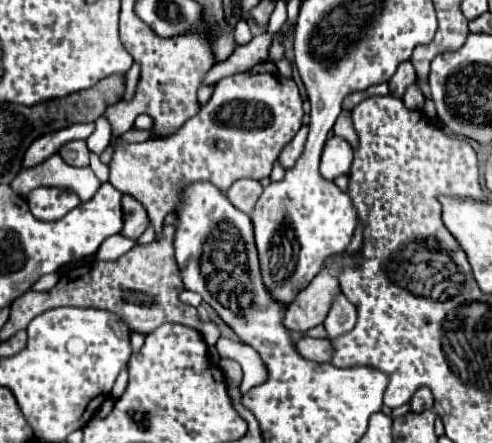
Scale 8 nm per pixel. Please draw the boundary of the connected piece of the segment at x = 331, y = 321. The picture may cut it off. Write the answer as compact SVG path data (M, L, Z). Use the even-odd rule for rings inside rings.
M340 294L334 300L332 310L328 312L328 316L324 320L328 338L338 338L340 334L350 332L354 328L354 324L356 324L356 308L346 300L344 294Z

